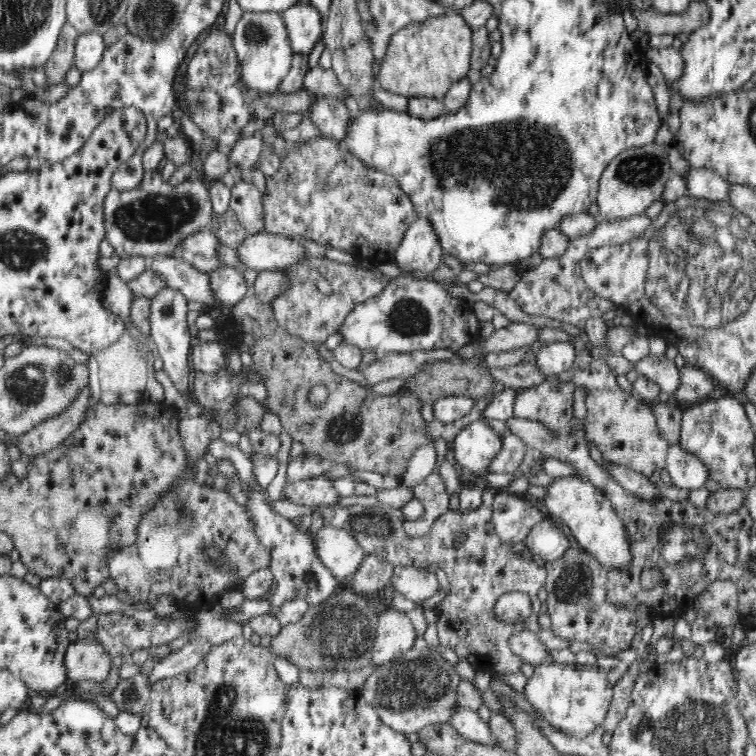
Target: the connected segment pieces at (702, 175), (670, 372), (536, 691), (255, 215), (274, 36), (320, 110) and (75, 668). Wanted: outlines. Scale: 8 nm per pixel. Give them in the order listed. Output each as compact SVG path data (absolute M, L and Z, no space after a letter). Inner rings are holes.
M691 167L684 177L687 194L698 199L726 200L729 198L729 184L712 169Z
M646 356L634 364L634 369L642 377L655 382L661 390L673 395L678 388L680 381L680 369L676 366L675 360L669 360L665 356Z
M548 662L535 665L534 673L527 678L523 698L531 705L532 711L543 723L568 736L582 739L602 726L610 708L613 686L608 683L606 672L597 664L562 664Z
M241 179L231 188L229 207L248 235L262 233L263 211L260 210L260 192L251 182Z
M244 11L232 37L236 62L239 63L239 78L243 86L261 94L278 90L282 79L290 70L295 53L281 13Z
M309 67L303 86L316 93L315 101L307 110L308 118L322 135L342 141L351 116L345 105L348 93L339 83L336 73L332 69Z
M77 639L67 646L63 666L66 667L68 680L103 682L110 670L110 658L97 640Z

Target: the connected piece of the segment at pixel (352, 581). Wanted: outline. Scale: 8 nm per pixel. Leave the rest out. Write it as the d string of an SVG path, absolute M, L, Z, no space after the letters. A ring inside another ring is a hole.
M364 555L357 571L343 584L344 587L371 597L385 590L393 574L393 565L374 555Z

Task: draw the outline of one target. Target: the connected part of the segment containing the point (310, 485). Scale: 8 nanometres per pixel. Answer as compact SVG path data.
M314 476L294 482L286 482L282 490L285 499L295 505L309 507L330 507L337 502L338 491L322 476Z

